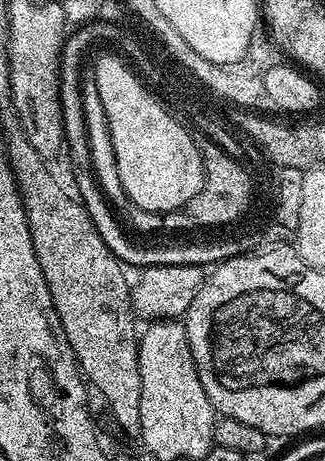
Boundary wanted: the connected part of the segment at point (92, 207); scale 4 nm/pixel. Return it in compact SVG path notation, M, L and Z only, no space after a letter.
M86 30L79 31L70 36L67 42L63 44L63 58L59 69L59 100L63 110L63 138L65 140L66 154L71 154L71 167L75 170L75 187L77 198L83 207L89 213L97 233L101 233L101 241L119 258L120 263L128 268L142 269L145 267L160 267L161 265L197 265L206 268L207 263L218 265L224 259L232 259L234 253L240 254L241 247L231 247L231 243L221 243L219 247L202 247L199 241L187 243L184 247L138 247L135 243L127 240L125 232L119 228L119 223L115 220L116 212L113 210L111 203L104 198L103 192L96 182L96 177L92 171L90 159L90 137L87 132L85 113L82 107L82 85L80 83L80 68L84 62L83 46L87 43Z

